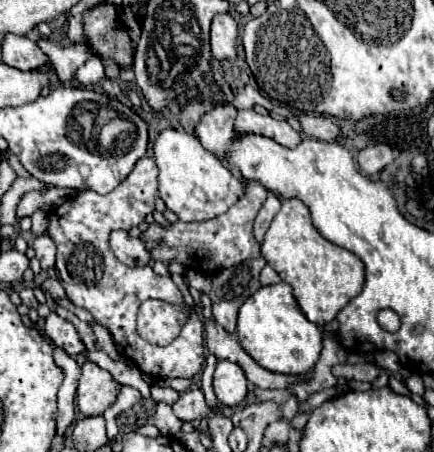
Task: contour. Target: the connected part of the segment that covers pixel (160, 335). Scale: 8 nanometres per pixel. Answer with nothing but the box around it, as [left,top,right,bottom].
[137,299,191,345]

